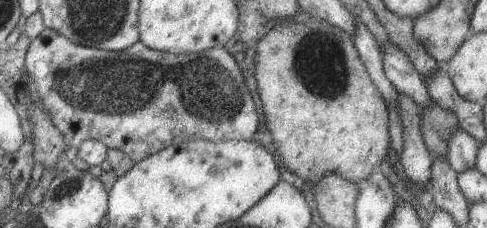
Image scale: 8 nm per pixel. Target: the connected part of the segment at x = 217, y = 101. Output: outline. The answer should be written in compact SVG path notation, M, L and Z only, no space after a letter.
M44 28L30 40L24 67L35 85L36 99L62 134L66 148L77 148L84 140L98 140L108 150L122 151L135 164L166 146L194 139L250 141L258 127L252 97L236 61L223 45L186 55L153 50L138 40L122 51L108 51L76 45L57 31Z

